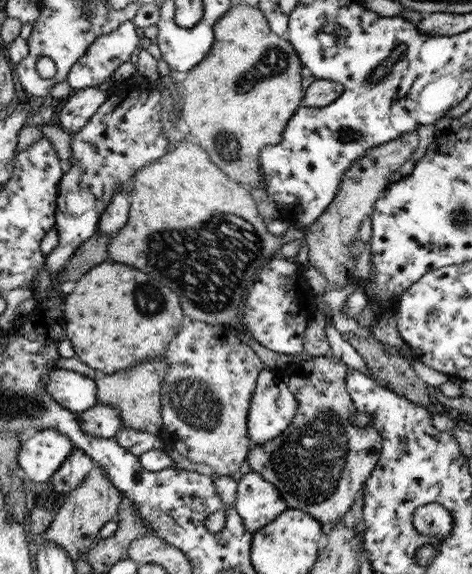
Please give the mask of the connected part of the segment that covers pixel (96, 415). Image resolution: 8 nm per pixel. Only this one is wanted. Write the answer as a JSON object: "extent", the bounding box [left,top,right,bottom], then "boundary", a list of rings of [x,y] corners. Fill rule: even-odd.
{"extent":[78,404,121,438],"boundary":[[[97,404],[78,414],[81,429],[89,435],[103,438],[114,438],[121,429],[121,413],[111,406]]]}

